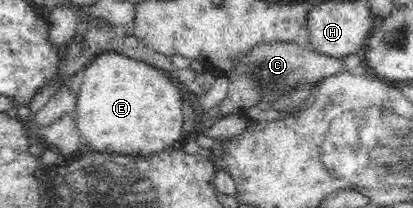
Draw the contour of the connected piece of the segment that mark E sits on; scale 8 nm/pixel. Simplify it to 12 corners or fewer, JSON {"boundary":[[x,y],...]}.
{"boundary":[[116,52],[84,66],[75,123],[95,152],[173,149],[171,76]]}

